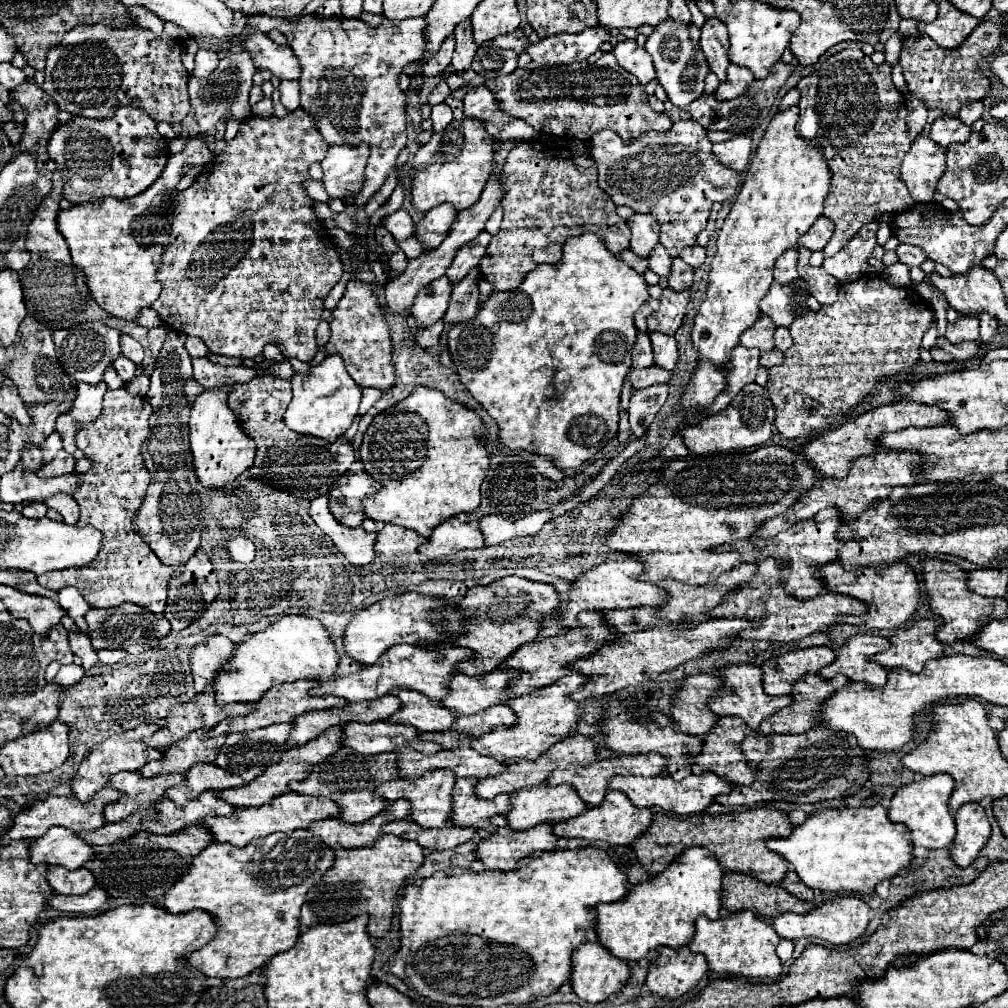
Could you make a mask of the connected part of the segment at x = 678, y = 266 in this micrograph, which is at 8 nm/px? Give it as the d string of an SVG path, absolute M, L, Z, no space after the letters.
M673 258L673 268L669 274L669 288L683 292L689 290L693 284L693 268L689 264L685 264L681 258Z

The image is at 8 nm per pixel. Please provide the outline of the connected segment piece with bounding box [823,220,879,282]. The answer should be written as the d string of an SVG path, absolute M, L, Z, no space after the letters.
M873 220L865 224L835 256L825 258L823 268L839 282L853 282L867 274L869 256L877 246L877 228L879 222Z

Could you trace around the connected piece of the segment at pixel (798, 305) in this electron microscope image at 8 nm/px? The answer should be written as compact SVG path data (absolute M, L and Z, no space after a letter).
M803 280L785 286L771 284L771 290L761 300L759 308L763 314L769 314L773 318L775 326L791 326L791 322L809 308L805 302L807 294L809 288L805 288Z

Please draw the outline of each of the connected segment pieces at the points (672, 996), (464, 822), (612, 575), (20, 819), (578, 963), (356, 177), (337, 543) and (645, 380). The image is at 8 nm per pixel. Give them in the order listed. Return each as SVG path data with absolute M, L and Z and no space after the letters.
M687 946L681 950L673 950L673 948L661 948L659 958L651 962L645 986L651 994L665 998L665 1000L679 1000L683 994L687 994L689 990L693 990L701 978L705 976L705 972L709 970L707 966L707 958L703 954L695 954L691 952Z
M457 778L457 784L453 788L453 824L457 826L473 826L477 830L485 832L497 832L497 826L493 826L491 818L495 814L507 814L509 812L509 794L499 794L493 800L483 800L475 794L477 780L465 780Z
M629 558L629 560L607 560L601 566L581 574L581 578L571 588L571 596L561 624L567 628L575 628L579 612L585 610L589 612L589 610L617 610L617 608L639 608L639 606L651 606L651 608L665 606L669 594L663 588L657 588L655 584L643 582L641 572L643 572L641 560Z
M49 796L45 800L35 802L31 808L27 808L25 812L15 816L13 826L9 828L9 832L1 838L1 844L9 844L11 840L31 840L31 838L41 838L51 826L65 826L69 830L81 832L81 830L95 830L105 826L105 816L101 810L91 810L91 802L83 804L81 800L77 800L75 796L65 798L65 796Z
M599 942L591 944L581 944L579 948L575 948L573 954L573 974L571 974L571 986L573 992L585 1000L585 1002L603 1002L607 1000L611 994L621 992L627 982L631 978L631 966L627 962L621 962L617 956L613 956L607 948L603 948Z
M361 144L359 148L331 146L327 150L321 168L323 186L331 198L345 198L347 194L353 194L357 192L357 188L361 188L367 156L367 144Z
M333 520L325 536L333 540L333 548L337 548L341 558L349 558L349 564L369 564L369 560L375 560L375 534L367 534L363 528L347 528Z
M651 366L651 368L643 368L643 370L631 370L629 374L631 384L639 390L639 388L647 388L653 384L663 384L671 380L671 372L659 368L659 366Z

